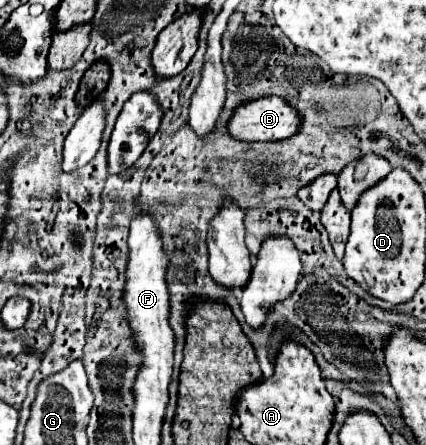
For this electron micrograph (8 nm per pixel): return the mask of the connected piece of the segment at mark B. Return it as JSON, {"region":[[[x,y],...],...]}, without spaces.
{"region":[[[267,96],[259,98],[257,102],[249,102],[245,106],[239,106],[229,122],[229,132],[237,140],[245,142],[277,142],[277,140],[287,140],[295,134],[299,134],[301,126],[301,116],[299,112],[289,106],[289,102],[281,96]]]}

